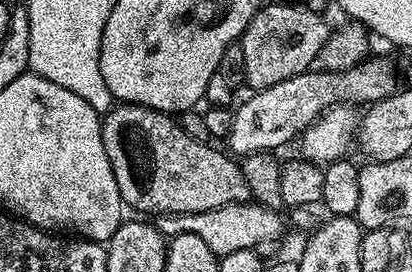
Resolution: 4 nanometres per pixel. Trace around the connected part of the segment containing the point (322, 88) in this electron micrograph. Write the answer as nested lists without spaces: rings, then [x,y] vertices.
[[[368,58],[343,72],[308,70],[293,78],[285,78],[285,82],[277,82],[277,86],[269,86],[260,92],[252,91],[251,97],[239,109],[234,109],[233,126],[225,137],[225,144],[239,158],[251,156],[254,152],[271,152],[291,139],[292,143],[318,116],[337,104],[370,106],[376,100],[394,96],[396,91],[395,68],[387,60]]]

